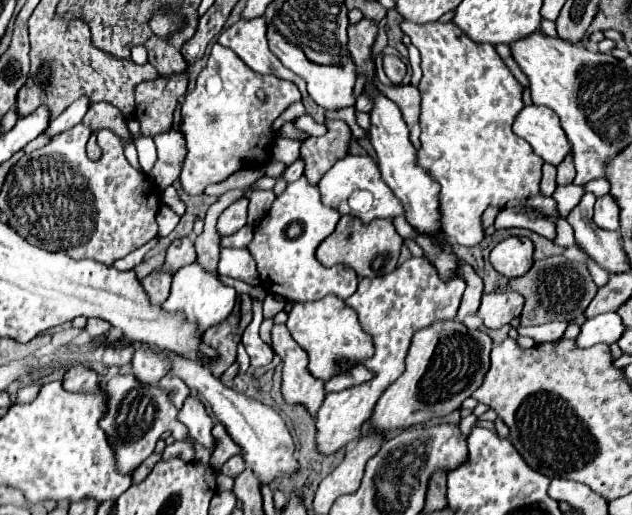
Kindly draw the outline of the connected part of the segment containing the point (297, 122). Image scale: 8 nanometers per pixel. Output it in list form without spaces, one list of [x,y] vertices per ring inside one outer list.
[[[307,112],[303,116],[299,116],[299,118],[295,118],[293,126],[297,130],[301,130],[301,132],[307,132],[309,136],[321,136],[321,134],[325,134],[325,124],[317,124]]]

